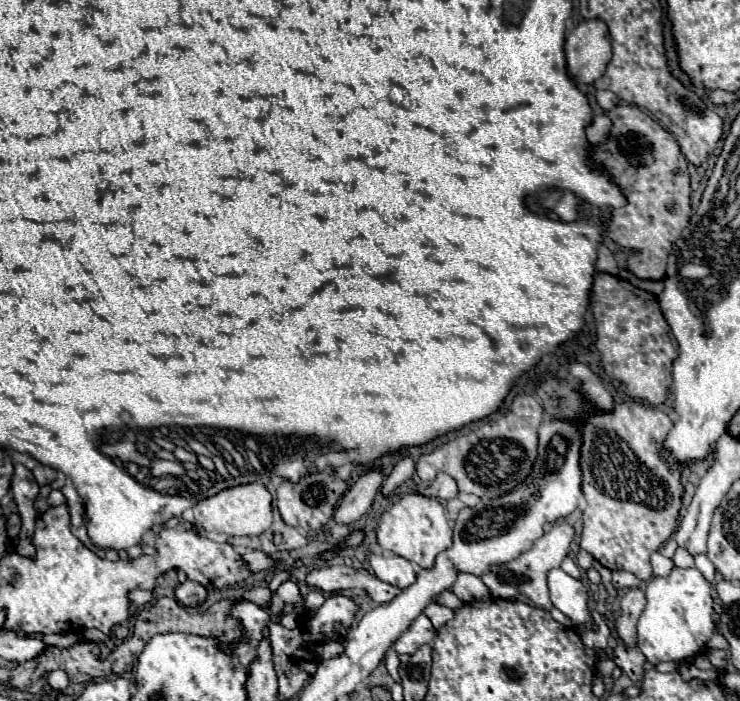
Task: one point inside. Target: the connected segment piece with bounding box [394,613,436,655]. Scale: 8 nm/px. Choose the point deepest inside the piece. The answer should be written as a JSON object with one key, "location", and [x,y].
{"location":[421,632]}

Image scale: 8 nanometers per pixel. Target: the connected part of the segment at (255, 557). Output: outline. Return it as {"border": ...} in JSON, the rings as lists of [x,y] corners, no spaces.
{"border":[[[260,551],[244,553],[242,557],[244,557],[246,565],[250,567],[250,571],[262,571],[262,569],[272,569],[272,565],[274,565],[274,561],[272,561],[272,559],[268,557],[268,555],[260,553]]]}

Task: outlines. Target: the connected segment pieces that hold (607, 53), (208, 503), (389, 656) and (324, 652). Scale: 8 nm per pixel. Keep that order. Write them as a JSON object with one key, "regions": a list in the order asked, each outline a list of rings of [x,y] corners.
{"regions":[[[[584,21],[566,39],[564,45],[568,75],[576,85],[586,87],[600,79],[612,59],[610,35],[604,21]]],[[[246,483],[228,487],[194,505],[194,523],[202,531],[218,531],[234,535],[260,535],[272,525],[272,495],[262,483]]],[[[388,651],[386,653],[386,659],[384,659],[386,667],[388,667],[388,673],[394,677],[394,681],[400,681],[400,675],[398,675],[398,667],[400,667],[400,661],[398,661],[398,655],[396,651]]],[[[326,641],[326,643],[316,645],[316,653],[322,659],[334,659],[336,655],[340,655],[340,651],[344,651],[344,647],[342,647],[340,641]]]]}

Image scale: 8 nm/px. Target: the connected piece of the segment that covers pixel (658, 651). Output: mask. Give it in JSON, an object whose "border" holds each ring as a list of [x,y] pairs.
{"border":[[[674,567],[668,577],[654,577],[646,585],[646,609],[638,621],[638,649],[650,663],[660,661],[686,661],[706,647],[714,625],[714,599],[712,583],[692,569]]]}

